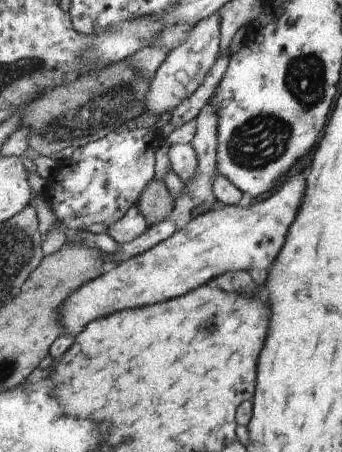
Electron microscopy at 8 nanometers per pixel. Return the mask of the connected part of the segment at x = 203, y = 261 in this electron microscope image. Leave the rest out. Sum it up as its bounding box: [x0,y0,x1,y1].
[61,173,307,337]

